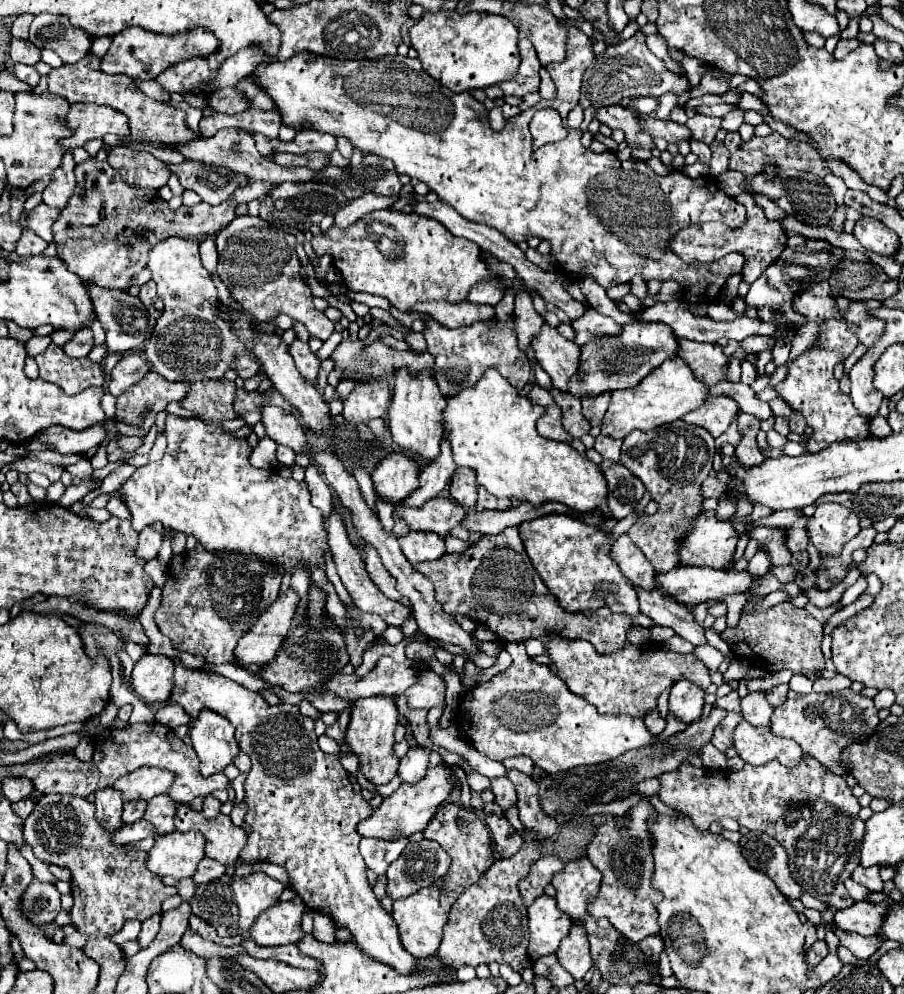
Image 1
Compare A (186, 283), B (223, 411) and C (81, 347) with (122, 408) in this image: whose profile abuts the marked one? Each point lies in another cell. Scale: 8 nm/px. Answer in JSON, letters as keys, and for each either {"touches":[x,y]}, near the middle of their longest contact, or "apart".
{"A":{"touches":[167,379]},"B":{"touches":[186,394]},"C":"apart"}

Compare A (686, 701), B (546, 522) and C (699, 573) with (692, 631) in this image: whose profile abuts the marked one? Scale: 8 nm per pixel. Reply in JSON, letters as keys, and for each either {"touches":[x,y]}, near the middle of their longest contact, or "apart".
{"A":"apart","B":{"touches":[637,598]},"C":{"touches":[673,599]}}

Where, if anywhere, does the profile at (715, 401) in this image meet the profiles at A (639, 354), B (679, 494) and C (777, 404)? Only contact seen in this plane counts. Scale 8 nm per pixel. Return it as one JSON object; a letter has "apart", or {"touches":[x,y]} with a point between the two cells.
{"A":"apart","B":{"touches":[699,426]},"C":"apart"}

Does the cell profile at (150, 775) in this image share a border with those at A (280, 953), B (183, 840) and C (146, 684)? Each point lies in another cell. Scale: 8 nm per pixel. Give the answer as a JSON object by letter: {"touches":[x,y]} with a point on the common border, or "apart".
{"A":"apart","B":"apart","C":"apart"}

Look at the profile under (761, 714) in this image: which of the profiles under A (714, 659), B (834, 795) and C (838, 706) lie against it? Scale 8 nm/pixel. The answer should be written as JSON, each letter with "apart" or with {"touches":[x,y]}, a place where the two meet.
{"A":"apart","B":"apart","C":{"touches":[770,716]}}

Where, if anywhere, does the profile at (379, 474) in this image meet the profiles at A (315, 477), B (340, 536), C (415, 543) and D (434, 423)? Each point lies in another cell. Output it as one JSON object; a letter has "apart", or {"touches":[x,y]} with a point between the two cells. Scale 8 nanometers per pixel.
{"A":"apart","B":"apart","C":"apart","D":{"touches":[408,453]}}

